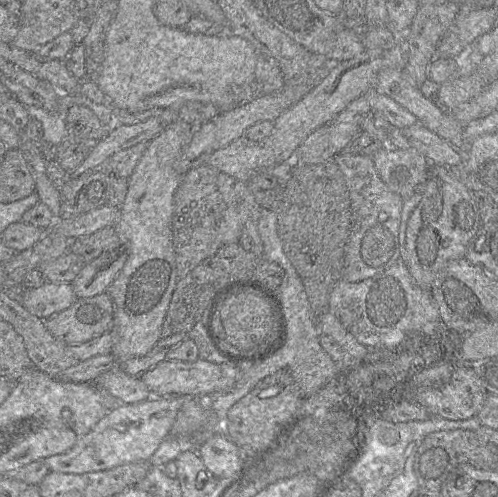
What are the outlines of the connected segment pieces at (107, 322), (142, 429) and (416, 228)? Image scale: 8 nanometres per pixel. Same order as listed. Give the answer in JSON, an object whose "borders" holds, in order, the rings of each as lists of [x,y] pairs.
{"borders":[[[[103,292],[90,298],[78,298],[68,309],[45,320],[48,331],[66,345],[82,344],[111,331],[114,324],[114,306],[110,296]]],[[[151,394],[150,398],[148,398],[147,400],[141,401],[139,403],[122,404],[116,409],[109,412],[104,418],[102,418],[87,434],[82,436],[71,449],[69,449],[64,453],[52,455],[45,458],[44,460],[38,460],[38,461],[44,461],[45,465],[52,472],[62,472],[66,474],[83,474],[83,473],[89,473],[89,472],[97,472],[97,471],[112,469],[123,464],[148,461],[153,455],[153,453],[155,452],[155,450],[158,448],[160,443],[165,438],[167,438],[168,435],[170,435],[172,427],[176,422],[178,413],[183,406],[183,401],[184,401],[184,397],[158,397],[158,396],[153,396]]],[[[429,164],[429,178],[424,185],[421,201],[408,219],[405,245],[401,255],[415,282],[430,293],[437,273],[449,261],[464,258],[468,244],[480,226],[480,212],[473,191],[452,175],[448,167]]]]}

